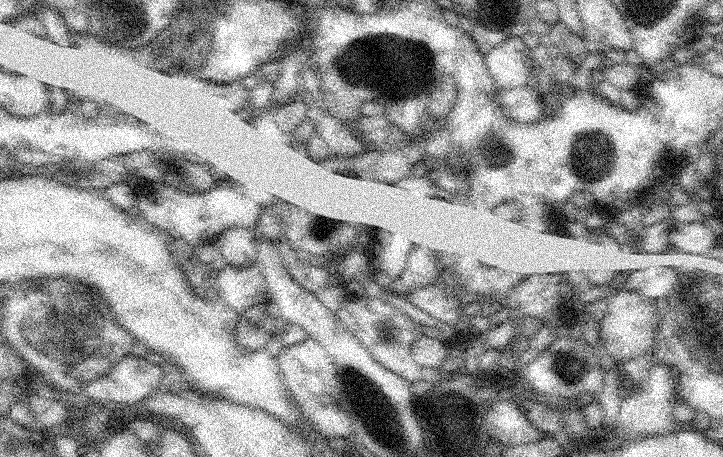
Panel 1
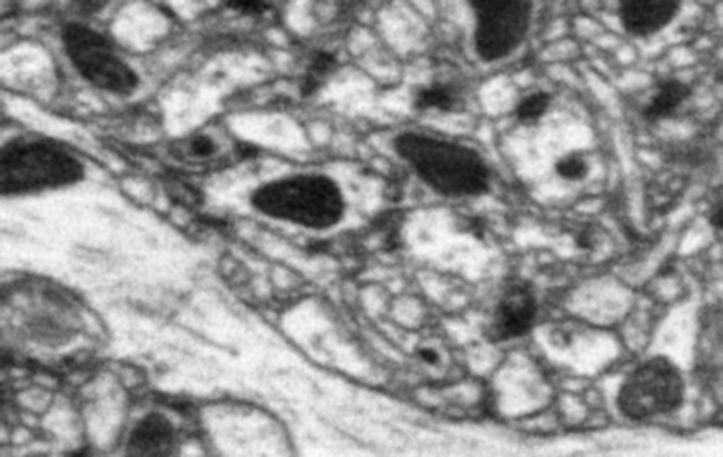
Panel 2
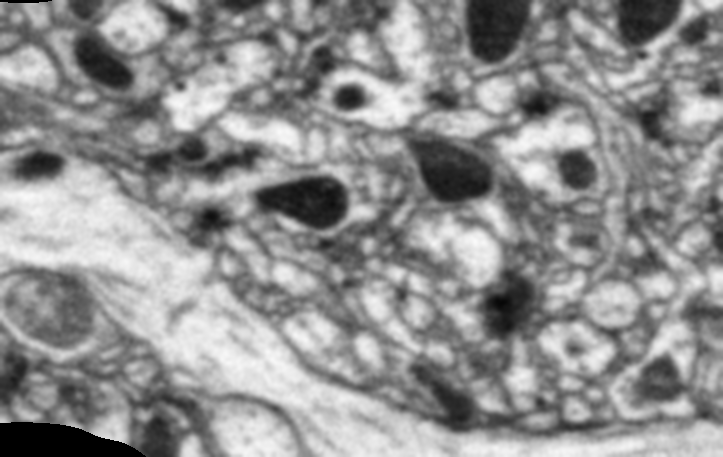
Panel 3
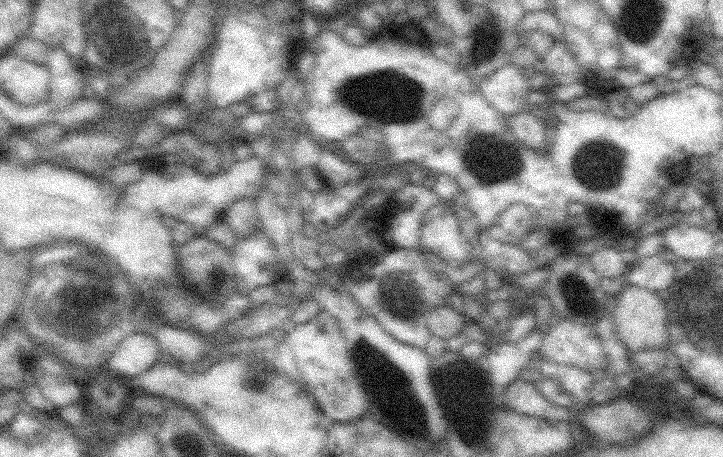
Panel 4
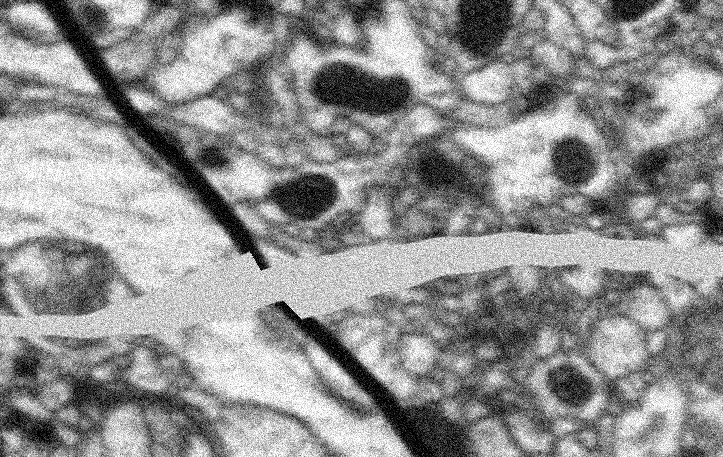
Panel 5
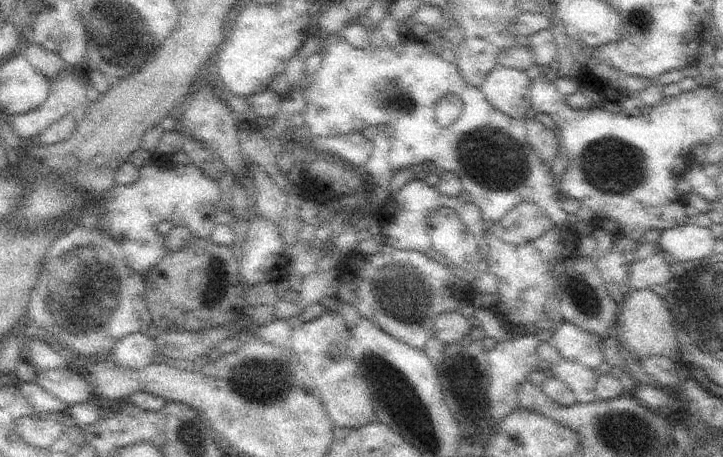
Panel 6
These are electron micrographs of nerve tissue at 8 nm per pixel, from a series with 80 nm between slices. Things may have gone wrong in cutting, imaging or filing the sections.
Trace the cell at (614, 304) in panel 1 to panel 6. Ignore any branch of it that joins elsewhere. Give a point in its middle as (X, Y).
(646, 325)

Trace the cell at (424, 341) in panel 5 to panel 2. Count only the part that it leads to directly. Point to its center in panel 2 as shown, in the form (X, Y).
(408, 310)

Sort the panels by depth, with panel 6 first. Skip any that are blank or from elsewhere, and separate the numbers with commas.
6, 4, 1, 5, 3, 2

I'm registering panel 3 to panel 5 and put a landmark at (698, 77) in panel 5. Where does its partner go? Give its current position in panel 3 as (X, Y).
(705, 100)

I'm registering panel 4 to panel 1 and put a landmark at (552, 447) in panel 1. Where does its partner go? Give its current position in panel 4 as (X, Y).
(559, 424)

